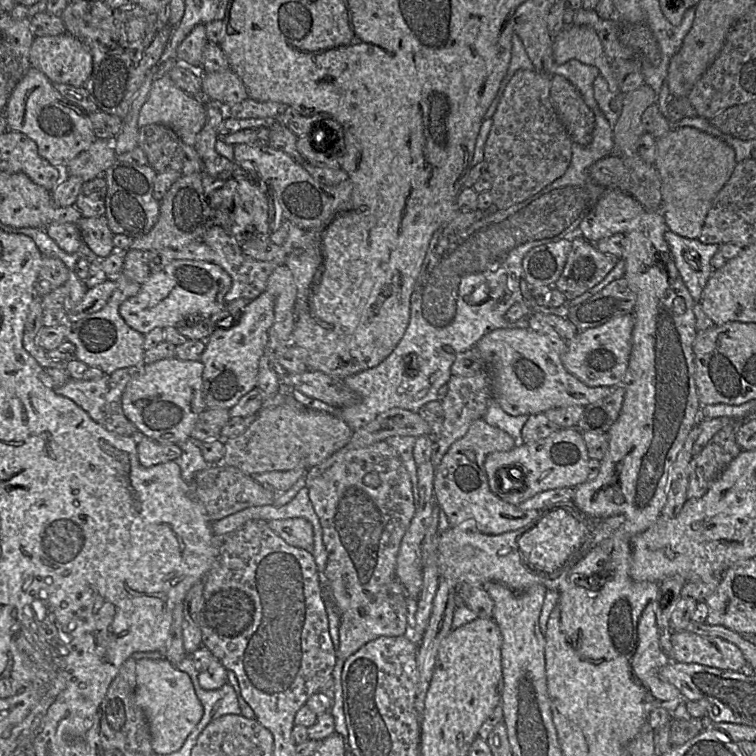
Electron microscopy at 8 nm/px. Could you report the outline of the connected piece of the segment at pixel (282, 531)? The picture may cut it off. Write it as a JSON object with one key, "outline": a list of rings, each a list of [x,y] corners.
{"outline":[[[303,518],[268,521],[269,527],[287,544],[313,554],[313,525]]]}

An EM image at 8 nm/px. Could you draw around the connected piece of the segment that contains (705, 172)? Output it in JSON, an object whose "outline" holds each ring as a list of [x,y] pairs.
{"outline":[[[672,128],[657,139],[653,166],[660,178],[660,210],[671,232],[698,239],[714,198],[731,177],[737,163],[731,146],[696,128]]]}

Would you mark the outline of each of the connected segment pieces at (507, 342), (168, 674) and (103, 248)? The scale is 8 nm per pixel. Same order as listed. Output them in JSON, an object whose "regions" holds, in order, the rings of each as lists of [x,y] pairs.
{"regions":[[[[529,327],[495,329],[478,341],[476,348],[491,375],[493,398],[507,414],[531,416],[554,408],[585,407],[612,393],[613,387],[587,386],[567,371],[562,363],[567,341]]],[[[165,658],[137,660],[135,668],[136,702],[148,721],[153,752],[169,754],[178,751],[203,716],[203,707],[191,678]]],[[[104,215],[82,217],[77,223],[85,245],[99,258],[109,256],[114,250],[114,234]]]]}

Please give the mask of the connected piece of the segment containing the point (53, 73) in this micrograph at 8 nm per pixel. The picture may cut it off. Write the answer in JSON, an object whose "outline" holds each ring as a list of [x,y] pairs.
{"outline":[[[68,33],[35,37],[30,48],[31,68],[41,71],[54,84],[82,87],[92,75],[92,55],[85,43]]]}

